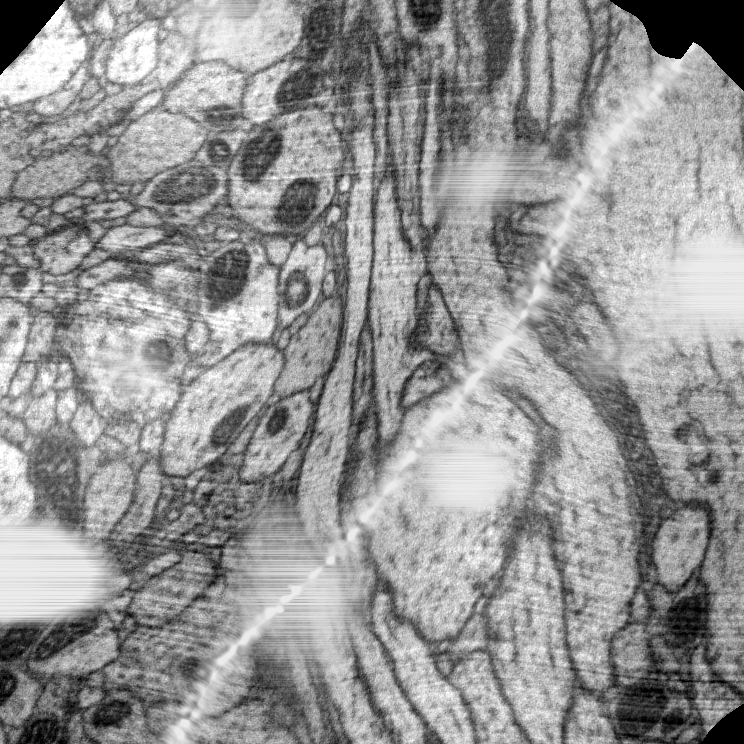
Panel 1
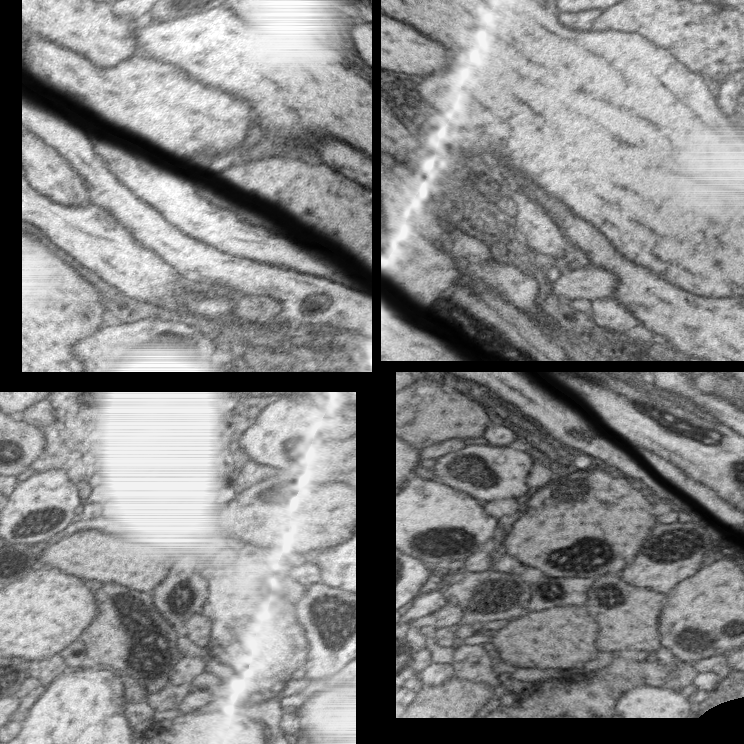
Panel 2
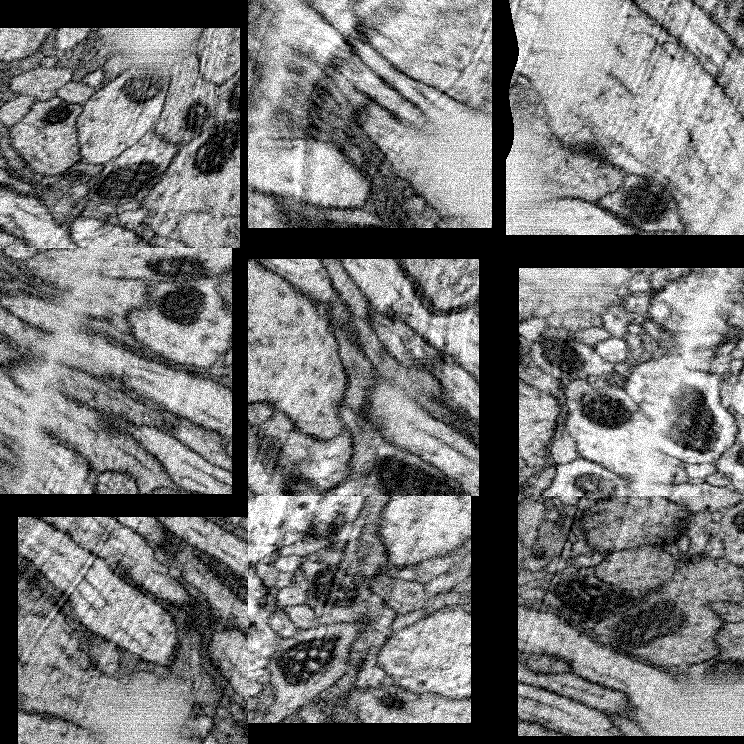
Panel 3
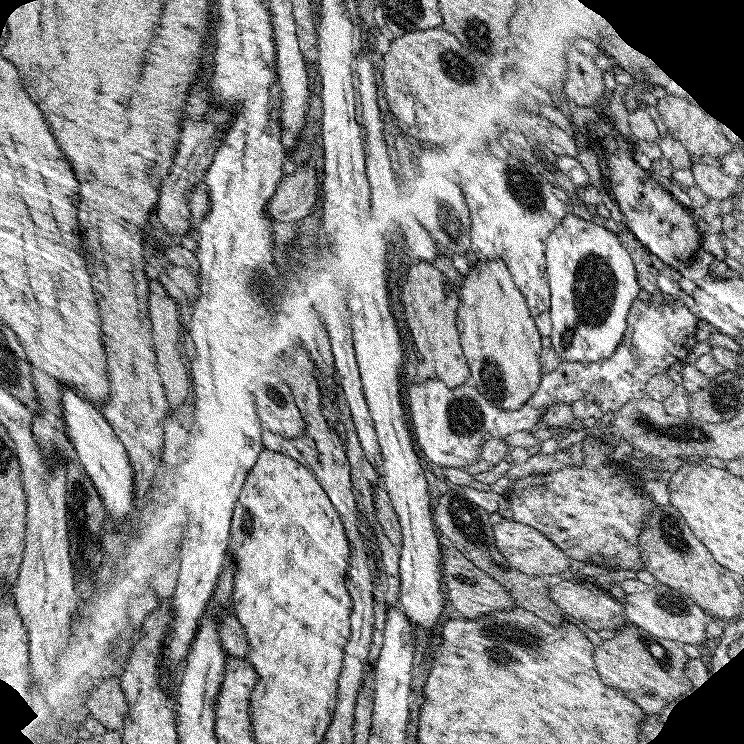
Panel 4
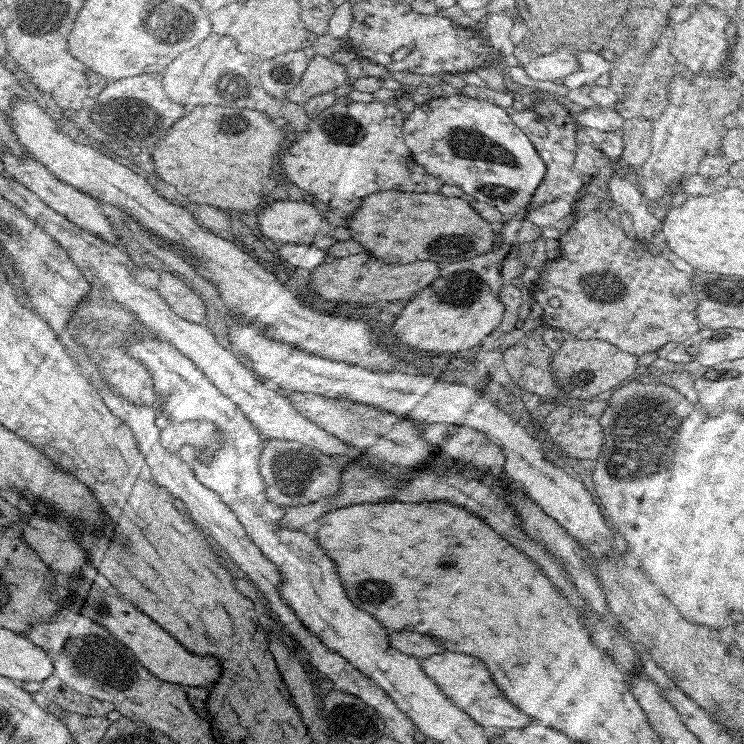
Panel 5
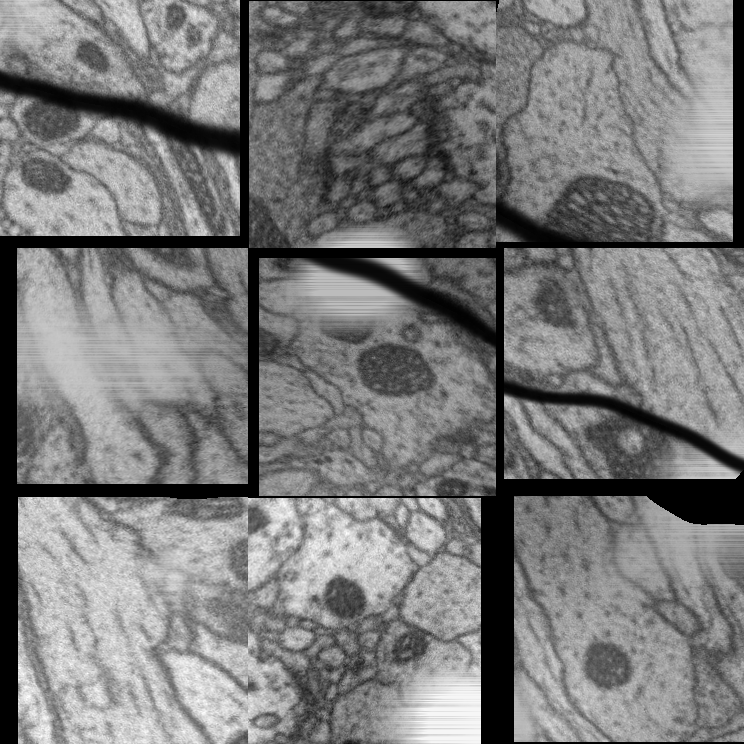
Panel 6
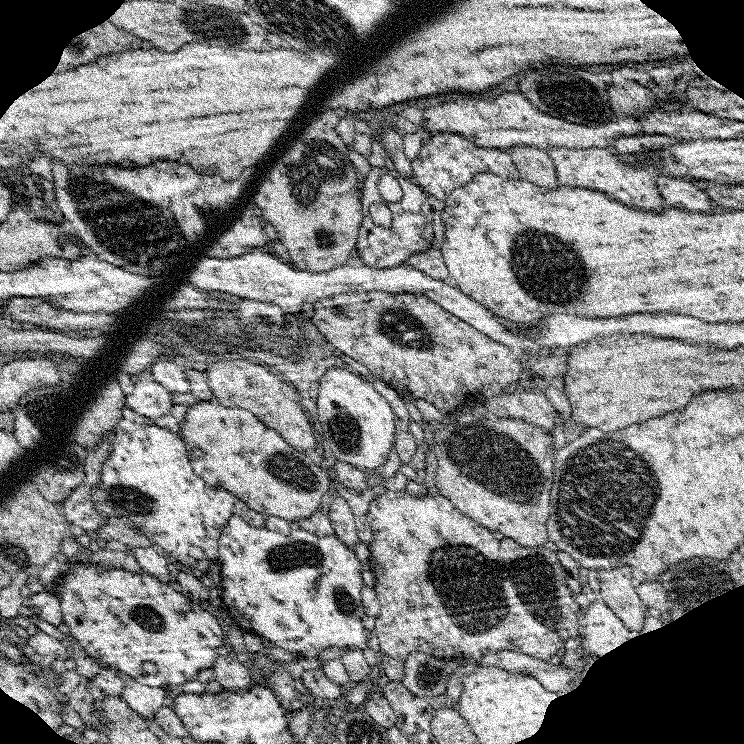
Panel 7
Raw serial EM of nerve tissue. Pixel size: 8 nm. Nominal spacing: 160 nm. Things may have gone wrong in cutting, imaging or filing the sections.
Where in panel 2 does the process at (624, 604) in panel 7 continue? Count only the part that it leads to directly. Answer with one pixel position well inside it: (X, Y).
(2, 445)

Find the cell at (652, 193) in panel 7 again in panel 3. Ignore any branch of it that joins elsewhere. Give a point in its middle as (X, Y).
(324, 462)

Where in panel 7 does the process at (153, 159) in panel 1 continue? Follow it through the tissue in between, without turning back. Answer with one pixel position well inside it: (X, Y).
(23, 527)

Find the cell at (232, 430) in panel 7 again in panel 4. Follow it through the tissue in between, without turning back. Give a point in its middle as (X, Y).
(495, 330)

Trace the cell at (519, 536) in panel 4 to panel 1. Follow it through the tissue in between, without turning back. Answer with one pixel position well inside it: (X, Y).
(161, 597)

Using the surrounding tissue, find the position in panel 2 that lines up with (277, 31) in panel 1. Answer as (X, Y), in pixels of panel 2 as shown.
(715, 586)

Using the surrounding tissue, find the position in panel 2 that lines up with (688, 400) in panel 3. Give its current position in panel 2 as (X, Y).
(327, 640)

